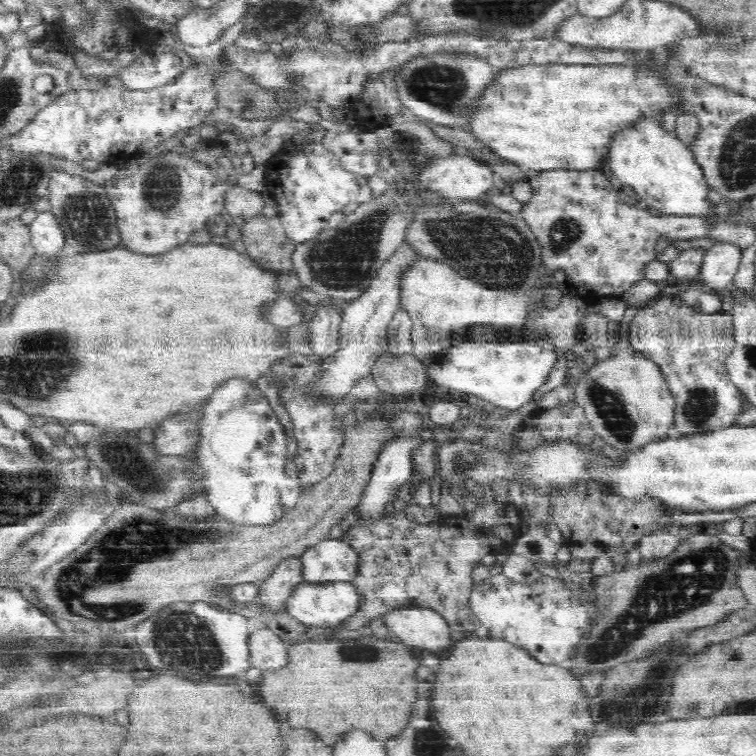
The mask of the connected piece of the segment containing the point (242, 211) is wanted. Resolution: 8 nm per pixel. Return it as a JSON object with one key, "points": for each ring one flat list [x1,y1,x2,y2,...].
{"points":[[236,183,232,186,224,196,225,214,230,214,232,217,243,217,244,219,250,216,260,214,263,207,263,200,259,193,254,193,250,189]]}

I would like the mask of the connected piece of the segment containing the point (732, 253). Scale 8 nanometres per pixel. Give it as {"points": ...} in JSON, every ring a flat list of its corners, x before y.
{"points":[[716,242,705,254,700,279,716,290,729,288,742,261,743,248,737,243]]}

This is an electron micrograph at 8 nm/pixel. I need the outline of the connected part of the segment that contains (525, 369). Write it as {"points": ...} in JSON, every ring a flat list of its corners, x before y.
{"points":[[472,326,464,334,464,344,457,349,445,350,444,364,440,367,429,368,429,376,440,387,444,386,452,392,459,391,475,395,484,401,492,402,496,407,516,412,537,396,537,390,548,380,558,360,558,355,554,350,544,349,538,343,528,344,525,340,524,342,522,340,496,341,495,335,495,330,492,328]]}

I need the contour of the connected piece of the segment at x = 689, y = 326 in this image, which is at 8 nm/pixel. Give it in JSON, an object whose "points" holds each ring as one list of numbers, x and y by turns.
{"points":[[676,296,657,297,644,308,640,308,629,322,629,349,638,351,662,372,675,401,674,428,682,437,730,428,738,424,737,420,745,413,744,399,746,398,738,392,724,366,732,348,735,347,733,322,733,315,725,313,720,308,713,312,703,312,694,306,684,304,682,299]]}

